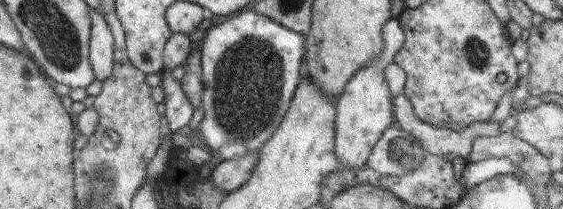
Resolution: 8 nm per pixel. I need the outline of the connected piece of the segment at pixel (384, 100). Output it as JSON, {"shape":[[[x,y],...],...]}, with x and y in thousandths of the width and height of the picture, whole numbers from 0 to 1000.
{"shape":[[[696,77],[680,120],[679,254],[664,278],[664,292],[652,301],[638,330],[627,368],[616,388],[615,421],[607,431],[606,459],[599,478],[597,565],[597,742],[604,766],[606,799],[648,818],[648,785],[686,632],[696,598],[700,550],[700,498],[694,483],[694,440],[684,388],[680,335],[700,297],[700,273],[714,239],[719,211],[719,144],[709,124],[710,86]]]}

